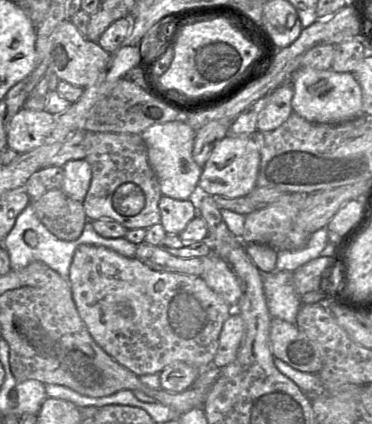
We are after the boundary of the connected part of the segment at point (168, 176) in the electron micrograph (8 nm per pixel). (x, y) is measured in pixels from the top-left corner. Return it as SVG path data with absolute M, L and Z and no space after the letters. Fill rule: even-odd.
M182 119L152 125L141 133L148 162L158 178L162 195L177 200L189 200L200 195L198 182L203 168L192 157L195 135L196 131Z

